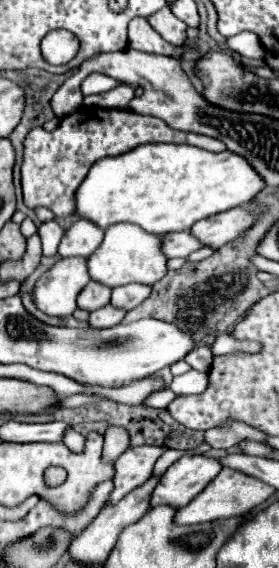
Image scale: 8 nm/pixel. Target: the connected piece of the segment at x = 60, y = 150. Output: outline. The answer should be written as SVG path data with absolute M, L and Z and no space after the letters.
M80 108L76 114L70 114L60 120L58 128L54 132L46 132L42 128L32 128L24 140L24 160L22 160L22 192L24 192L24 204L28 208L36 206L46 206L54 212L56 218L60 216L70 216L74 212L74 192L86 178L90 166L104 158L104 156L116 156L124 154L140 144L148 142L176 142L176 144L192 144L210 152L224 152L226 146L220 140L212 137L200 136L200 134L188 134L182 130L174 130L164 124L164 120L146 116L146 114L136 114L128 110L102 110L102 108Z

